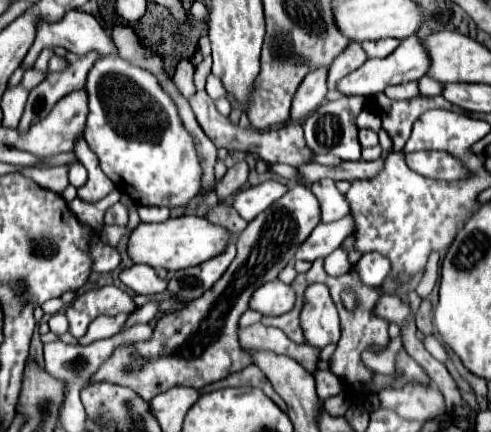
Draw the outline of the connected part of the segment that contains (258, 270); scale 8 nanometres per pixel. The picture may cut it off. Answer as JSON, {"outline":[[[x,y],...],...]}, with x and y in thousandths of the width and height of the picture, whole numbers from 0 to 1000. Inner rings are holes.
{"outline":[[[595,428],[591,442],[534,488],[481,549],[481,595],[460,623],[460,637],[428,664],[407,692],[387,697],[371,720],[330,729],[301,789],[244,799],[228,831],[216,831],[191,868],[191,887],[244,887],[265,896],[289,924],[305,928],[314,914],[350,896],[415,896],[481,863],[513,840],[509,822],[485,794],[485,738],[505,715],[513,678],[599,604],[599,581],[627,553],[635,530],[652,516],[652,470],[627,433]]]}

